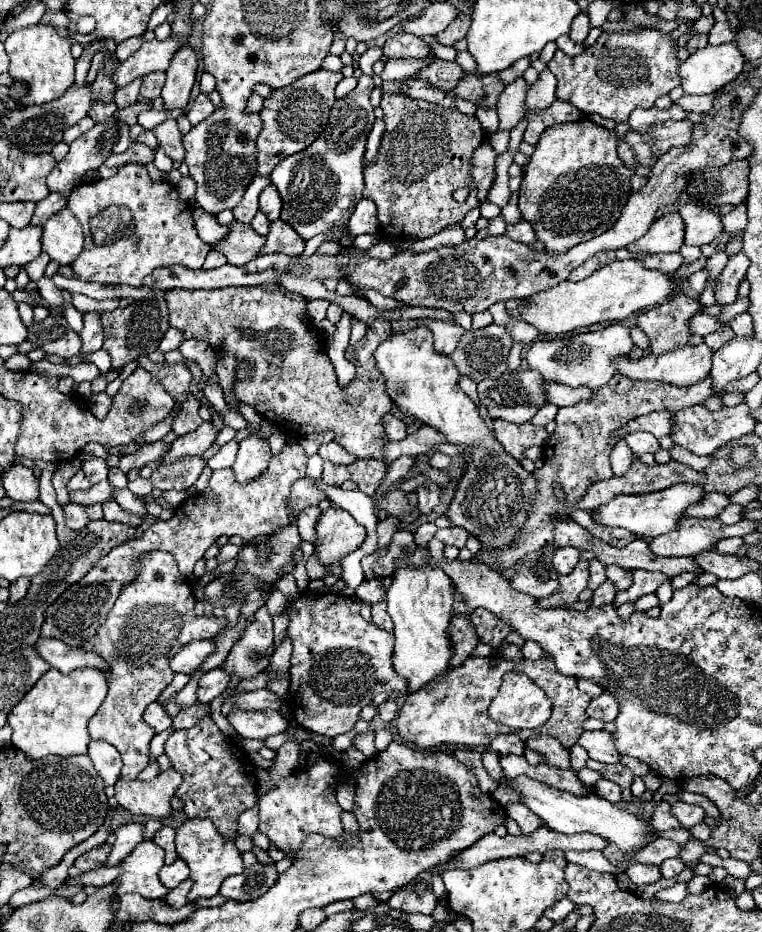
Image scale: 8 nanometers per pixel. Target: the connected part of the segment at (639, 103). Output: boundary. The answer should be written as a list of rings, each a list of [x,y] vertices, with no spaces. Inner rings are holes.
[[[661,30],[639,32],[603,32],[599,40],[579,56],[567,56],[557,50],[547,64],[557,78],[557,98],[571,102],[583,114],[599,114],[615,122],[627,122],[635,108],[653,108],[659,96],[669,94],[681,84],[677,74],[677,42]]]

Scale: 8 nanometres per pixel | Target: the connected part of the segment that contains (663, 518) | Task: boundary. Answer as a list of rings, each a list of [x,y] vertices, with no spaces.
[[[675,484],[669,490],[663,492],[653,492],[653,494],[639,494],[639,496],[625,496],[619,494],[615,496],[611,502],[603,504],[601,508],[593,510],[591,516],[597,524],[603,526],[611,526],[611,528],[625,528],[635,536],[645,536],[645,538],[653,538],[659,534],[667,534],[671,532],[677,522],[683,518],[683,512],[689,504],[697,502],[703,498],[703,488],[701,486],[693,486],[693,484]]]

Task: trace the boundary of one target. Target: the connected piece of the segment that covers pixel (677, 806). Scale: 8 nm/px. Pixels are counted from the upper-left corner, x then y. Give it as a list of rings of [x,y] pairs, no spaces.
[[[673,802],[671,804],[671,814],[679,820],[683,828],[693,828],[697,822],[705,818],[705,810],[699,804],[687,804],[687,802]]]

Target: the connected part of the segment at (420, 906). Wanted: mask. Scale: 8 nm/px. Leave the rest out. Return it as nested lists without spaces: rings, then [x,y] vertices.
[[[411,882],[405,890],[393,892],[385,904],[393,910],[401,910],[405,914],[431,914],[435,908],[435,894],[425,888],[421,894],[417,892],[417,882]]]

